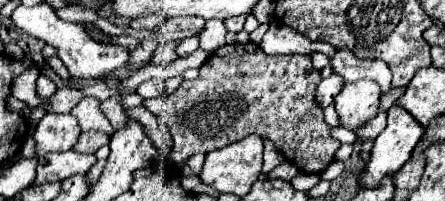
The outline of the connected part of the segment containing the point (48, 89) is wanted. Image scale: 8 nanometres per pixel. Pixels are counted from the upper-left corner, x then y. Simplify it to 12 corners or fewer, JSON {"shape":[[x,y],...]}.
{"shape":[[46,74],[36,82],[40,98],[56,92],[56,84]]}

